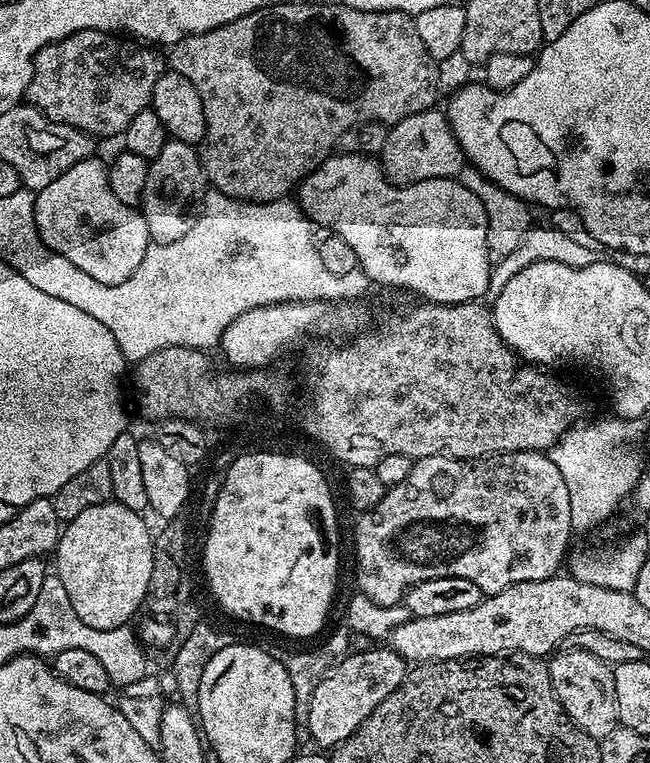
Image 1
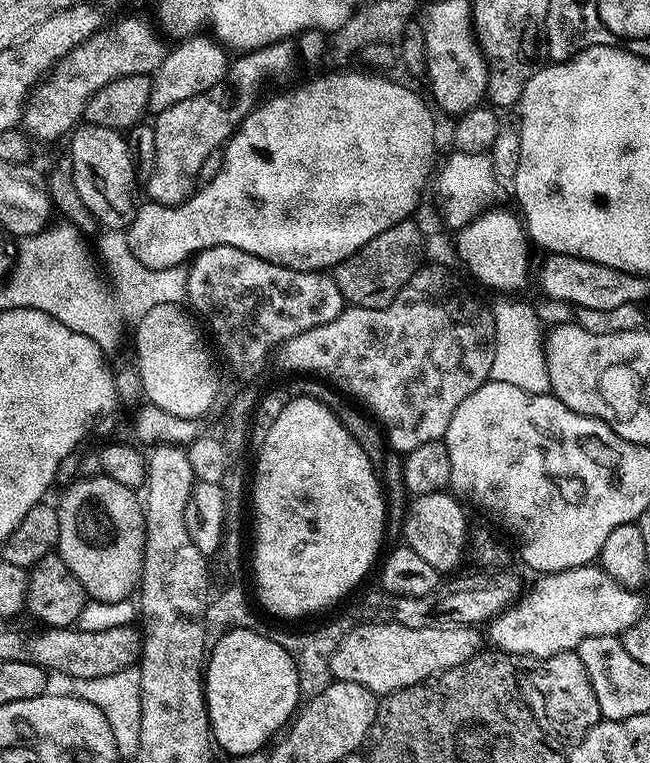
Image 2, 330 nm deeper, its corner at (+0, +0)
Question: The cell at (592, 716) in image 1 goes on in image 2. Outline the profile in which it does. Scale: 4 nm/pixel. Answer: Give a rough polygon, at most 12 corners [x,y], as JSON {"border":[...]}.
{"border":[[575,650],[525,659],[522,691],[568,742],[602,719]]}

